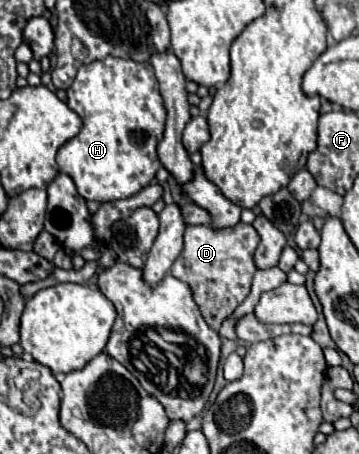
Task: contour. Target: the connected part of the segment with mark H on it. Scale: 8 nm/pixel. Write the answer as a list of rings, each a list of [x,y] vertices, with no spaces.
[[[107,57],[103,61],[81,65],[73,85],[67,89],[67,105],[83,119],[83,127],[73,139],[59,147],[57,165],[73,179],[81,197],[85,197],[87,201],[107,203],[131,197],[145,185],[149,185],[149,181],[161,167],[157,159],[157,145],[163,139],[165,129],[165,107],[159,95],[159,83],[149,63]]]

